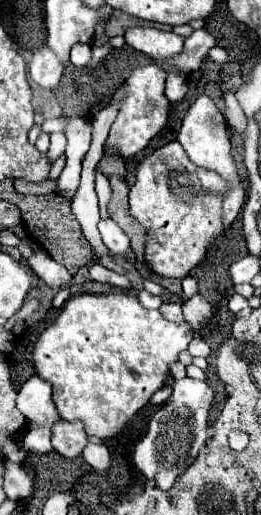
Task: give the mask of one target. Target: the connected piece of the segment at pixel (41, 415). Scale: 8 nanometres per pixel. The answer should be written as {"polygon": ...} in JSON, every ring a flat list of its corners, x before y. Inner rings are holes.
{"polygon":[[31,376,19,390,17,408,31,422,31,430,25,436,25,450,29,454,51,452,51,426,59,420,57,408,51,400,51,386,39,376]]}

